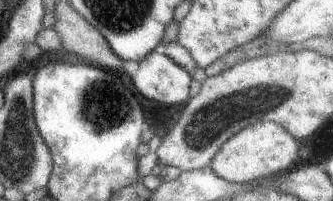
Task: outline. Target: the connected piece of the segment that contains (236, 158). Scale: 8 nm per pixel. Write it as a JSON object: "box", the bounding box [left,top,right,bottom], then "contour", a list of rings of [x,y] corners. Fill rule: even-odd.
{"box":[209,121,299,183],"contour":[[[256,121],[225,140],[211,158],[209,167],[225,181],[247,183],[260,177],[288,171],[296,164],[298,148],[299,142],[279,124],[272,121]]]}

